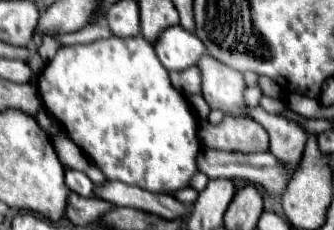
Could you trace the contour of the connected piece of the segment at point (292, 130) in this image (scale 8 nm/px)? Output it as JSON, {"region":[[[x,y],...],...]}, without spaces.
{"region":[[[250,107],[250,117],[258,121],[270,135],[270,151],[284,161],[284,163],[294,163],[302,157],[308,131],[292,119],[280,117],[280,115],[270,115],[262,107]]]}

